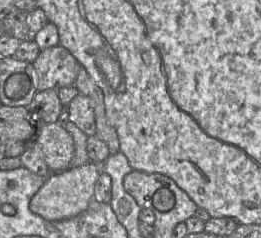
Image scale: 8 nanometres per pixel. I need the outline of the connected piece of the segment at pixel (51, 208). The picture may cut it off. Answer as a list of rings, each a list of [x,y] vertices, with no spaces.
[[[89,161],[79,167],[52,172],[30,200],[30,210],[48,221],[69,219],[83,212],[94,198],[95,183],[102,172],[100,165]]]

